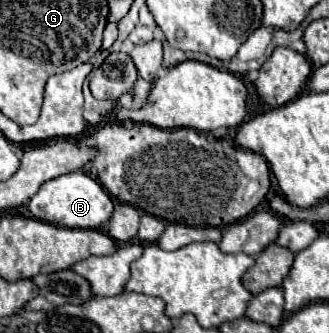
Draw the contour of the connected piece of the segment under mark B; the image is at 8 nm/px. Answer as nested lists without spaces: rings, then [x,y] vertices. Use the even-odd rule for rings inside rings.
[[[70,172],[42,184],[38,194],[30,200],[28,208],[38,220],[66,228],[102,228],[114,212],[114,204],[108,192],[84,172]]]

